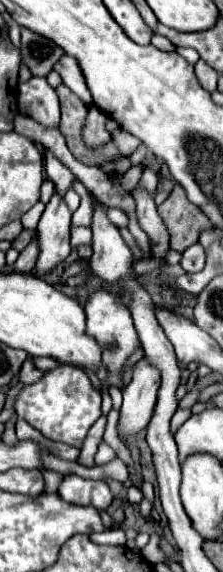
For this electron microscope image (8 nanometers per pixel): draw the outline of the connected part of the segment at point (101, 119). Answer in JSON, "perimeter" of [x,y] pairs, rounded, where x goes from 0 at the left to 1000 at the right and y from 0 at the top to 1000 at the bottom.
{"perimeter":[[[435,185],[399,189],[399,199],[372,220],[381,255],[399,255],[399,262],[435,262],[435,255],[462,255],[471,248],[498,245],[498,234],[471,227],[471,210],[480,203]]]}

